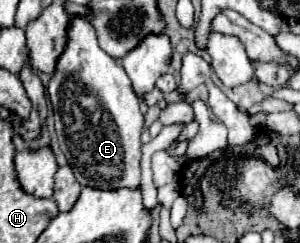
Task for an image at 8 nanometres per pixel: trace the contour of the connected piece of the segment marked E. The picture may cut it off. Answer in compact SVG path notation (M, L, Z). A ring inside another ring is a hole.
M74 18L70 24L68 46L50 80L48 96L54 106L58 144L76 180L98 190L136 190L140 186L140 132L144 126L138 96L132 92L124 68L100 50L96 32L84 18ZM70 100L86 102L76 110L70 108Z

